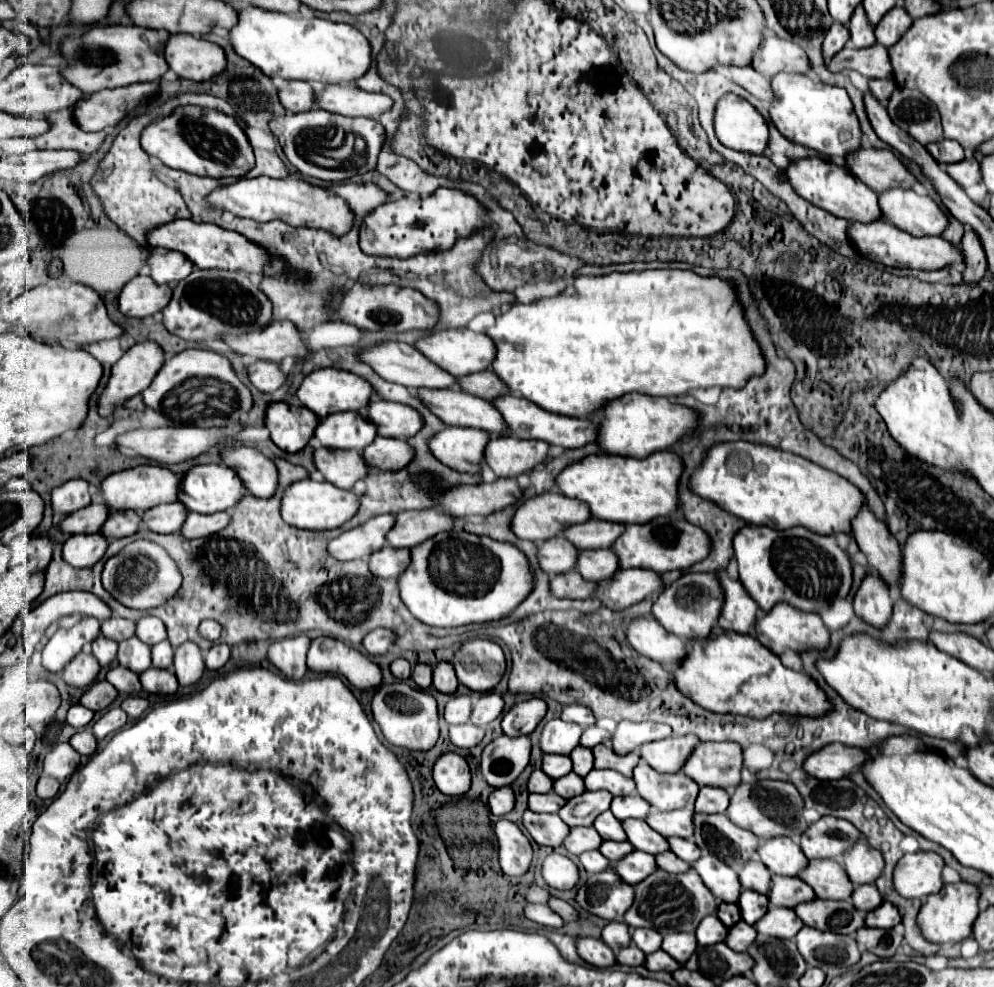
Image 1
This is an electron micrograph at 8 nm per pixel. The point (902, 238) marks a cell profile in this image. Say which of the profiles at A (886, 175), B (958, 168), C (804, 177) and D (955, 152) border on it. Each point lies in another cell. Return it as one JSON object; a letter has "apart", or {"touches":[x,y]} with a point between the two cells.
{"A":"apart","B":"apart","C":{"touches":[866,222]},"D":"apart"}

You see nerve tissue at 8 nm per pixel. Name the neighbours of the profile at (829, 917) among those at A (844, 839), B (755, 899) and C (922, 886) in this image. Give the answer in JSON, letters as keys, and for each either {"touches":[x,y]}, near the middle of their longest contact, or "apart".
{"A":"apart","B":"apart","C":"apart"}

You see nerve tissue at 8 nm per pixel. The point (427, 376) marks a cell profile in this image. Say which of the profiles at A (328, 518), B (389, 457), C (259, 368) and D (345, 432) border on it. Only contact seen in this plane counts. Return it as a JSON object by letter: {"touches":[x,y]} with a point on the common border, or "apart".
{"A":"apart","B":"apart","C":"apart","D":"apart"}

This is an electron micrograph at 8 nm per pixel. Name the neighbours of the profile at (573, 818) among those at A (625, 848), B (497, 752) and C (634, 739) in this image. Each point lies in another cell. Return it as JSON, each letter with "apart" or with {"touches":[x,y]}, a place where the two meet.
{"A":"apart","B":"apart","C":"apart"}

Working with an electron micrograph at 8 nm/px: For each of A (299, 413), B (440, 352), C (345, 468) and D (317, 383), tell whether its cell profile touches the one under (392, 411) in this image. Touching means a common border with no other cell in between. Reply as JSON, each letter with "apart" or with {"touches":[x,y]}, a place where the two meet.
{"A":"apart","B":"apart","C":"apart","D":{"touches":[368,404]}}

